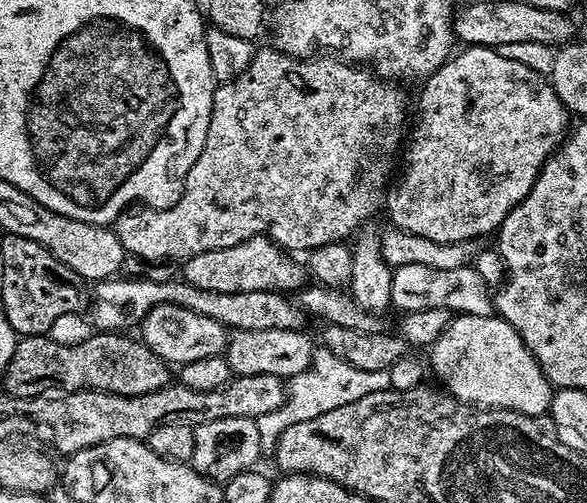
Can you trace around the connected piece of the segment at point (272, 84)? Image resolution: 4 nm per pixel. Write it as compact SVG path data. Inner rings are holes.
M269 46L269 48L261 47L256 53L256 57L250 62L250 66L242 74L238 74L238 78L233 80L223 81L212 93L212 117L210 118L210 126L208 127L208 133L206 134L206 142L204 143L204 149L202 154L198 154L198 162L194 162L194 166L190 170L190 174L186 174L184 179L184 193L178 198L178 202L174 202L174 206L169 208L154 208L151 209L147 206L130 206L126 211L120 215L119 218L114 221L114 231L118 242L122 242L125 253L130 256L137 256L143 260L167 260L169 262L183 262L191 258L194 254L202 254L206 250L218 250L219 248L225 248L226 246L238 246L238 242L248 240L252 236L267 236L268 239L273 240L276 244L279 244L281 248L285 250L296 250L292 248L306 248L305 250L313 250L318 247L322 247L328 243L334 243L336 241L347 241L347 236L371 214L376 208L376 203L383 201L386 196L386 189L389 187L388 175L392 172L392 159L397 159L398 153L402 148L402 141L406 136L406 128L404 132L404 92L399 83L389 82L383 78L378 78L376 73L369 70L364 66L357 66L343 58L309 58L307 60L297 60L295 56L288 56L284 52L281 52L279 48L275 46Z

